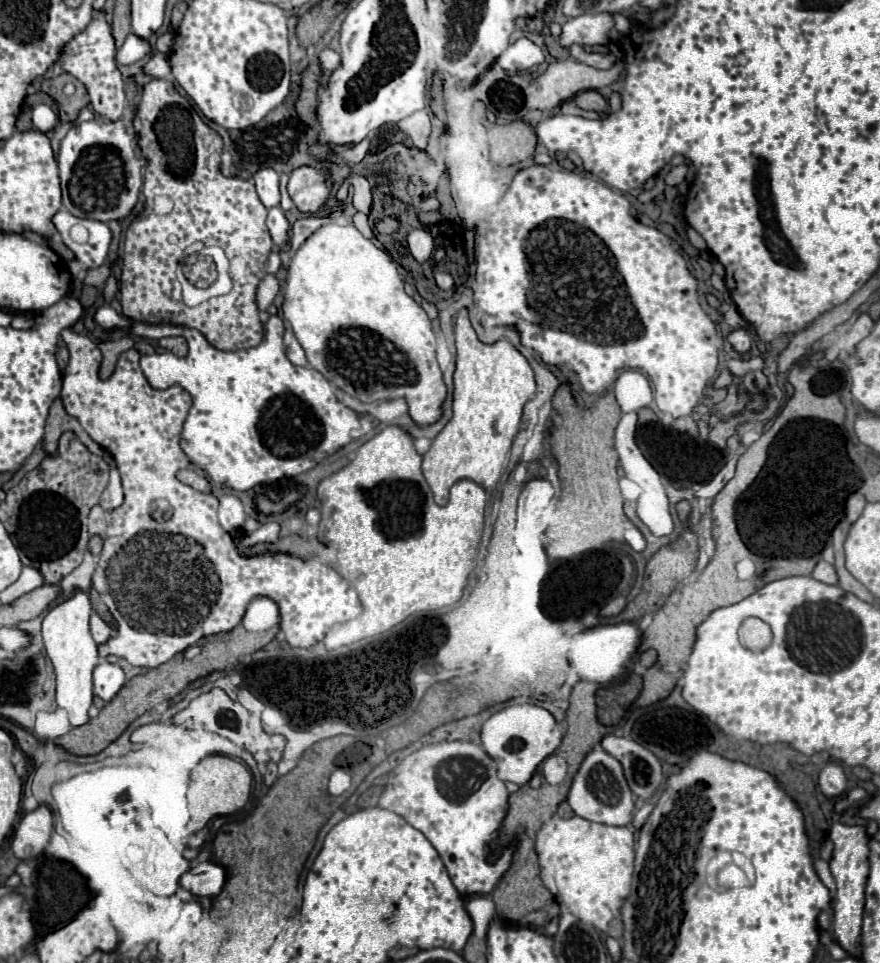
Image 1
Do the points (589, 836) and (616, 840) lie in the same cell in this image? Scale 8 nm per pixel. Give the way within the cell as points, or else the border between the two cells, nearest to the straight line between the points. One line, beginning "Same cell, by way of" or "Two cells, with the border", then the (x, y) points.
Same cell, by way of (610, 831)

